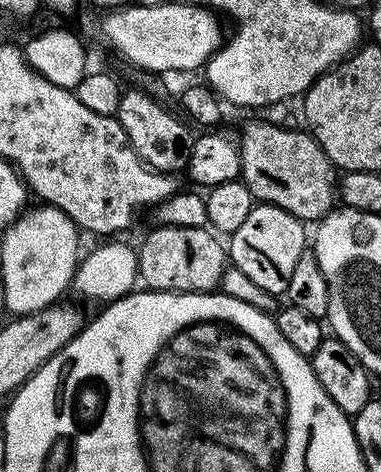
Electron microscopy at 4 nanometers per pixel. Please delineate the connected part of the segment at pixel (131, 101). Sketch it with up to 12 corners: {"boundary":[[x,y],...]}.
{"boundary":[[146,93],[118,98],[118,122],[136,155],[181,174],[192,133]]}

